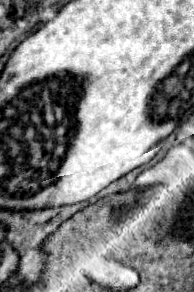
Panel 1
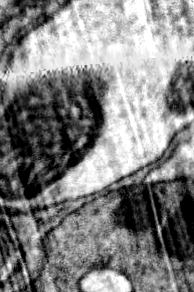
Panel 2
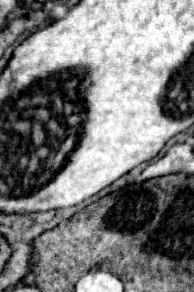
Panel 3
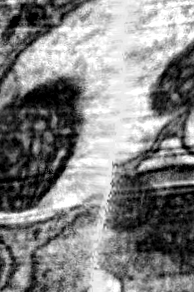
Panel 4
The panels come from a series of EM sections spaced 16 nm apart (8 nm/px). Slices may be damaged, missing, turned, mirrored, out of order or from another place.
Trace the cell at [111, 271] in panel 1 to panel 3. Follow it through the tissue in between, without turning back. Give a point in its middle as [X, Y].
[96, 288]

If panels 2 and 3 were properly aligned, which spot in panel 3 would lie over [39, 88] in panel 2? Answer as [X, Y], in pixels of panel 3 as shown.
[29, 90]

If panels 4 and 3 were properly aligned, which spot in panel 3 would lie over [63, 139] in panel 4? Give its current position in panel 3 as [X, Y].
[68, 129]

